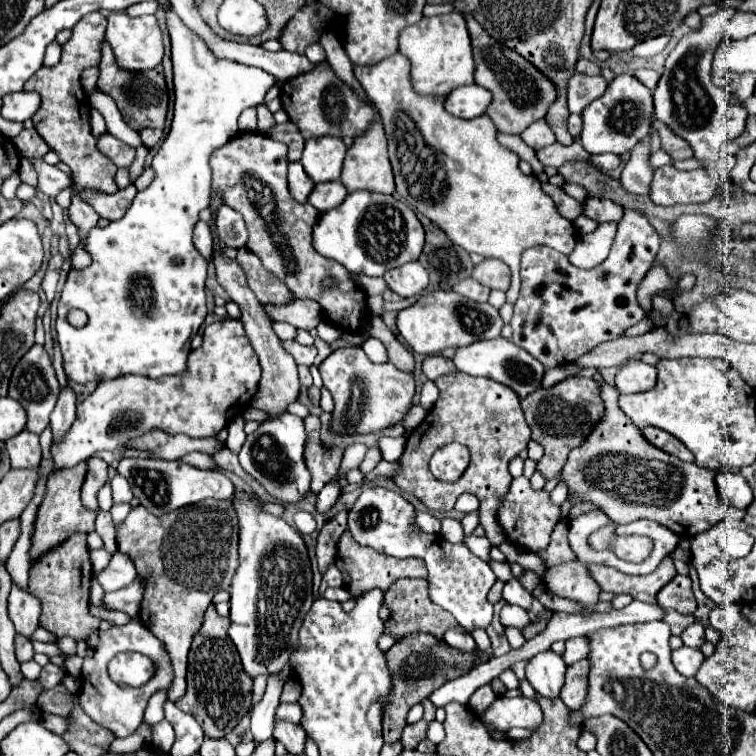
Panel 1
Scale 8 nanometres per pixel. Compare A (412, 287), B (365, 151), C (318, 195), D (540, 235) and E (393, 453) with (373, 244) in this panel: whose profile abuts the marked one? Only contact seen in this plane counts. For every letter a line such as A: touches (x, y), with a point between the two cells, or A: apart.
A: touches (399, 266)
B: touches (372, 191)
C: touches (336, 205)
D: touches (403, 200)
E: apart

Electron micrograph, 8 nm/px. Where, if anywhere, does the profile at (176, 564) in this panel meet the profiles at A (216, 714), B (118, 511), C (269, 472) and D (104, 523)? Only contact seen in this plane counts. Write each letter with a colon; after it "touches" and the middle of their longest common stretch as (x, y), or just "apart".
A: touches (188, 653)
B: touches (124, 519)
C: apart
D: touches (114, 540)

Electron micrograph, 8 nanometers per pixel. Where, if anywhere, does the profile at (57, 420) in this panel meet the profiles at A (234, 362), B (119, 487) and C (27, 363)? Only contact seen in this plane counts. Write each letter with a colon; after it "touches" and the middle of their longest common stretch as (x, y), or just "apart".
A: touches (71, 424)
B: apart
C: touches (54, 406)

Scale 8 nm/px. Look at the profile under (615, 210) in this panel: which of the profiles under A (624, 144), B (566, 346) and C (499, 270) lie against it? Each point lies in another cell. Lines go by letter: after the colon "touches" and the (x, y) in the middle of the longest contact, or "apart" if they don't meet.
A: apart
B: touches (622, 215)
C: apart

